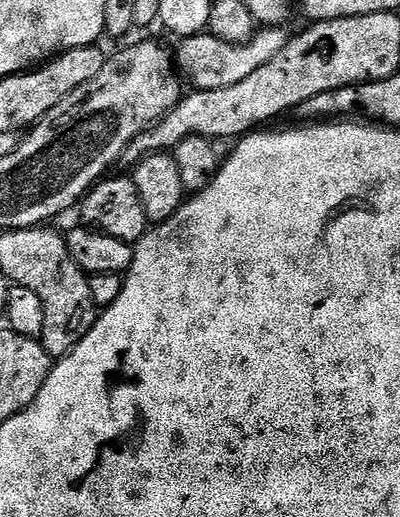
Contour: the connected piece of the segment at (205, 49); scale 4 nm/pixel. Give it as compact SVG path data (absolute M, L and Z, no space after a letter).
M267 25L262 29L256 30L255 34L245 43L226 43L218 39L216 35L210 33L200 33L184 38L179 47L179 59L177 55L177 67L184 76L191 78L191 87L196 91L208 91L209 89L225 89L225 85L237 85L237 81L245 81L249 73L256 69L261 69L265 61L275 57L287 44L288 32L283 32L284 28L279 25Z

